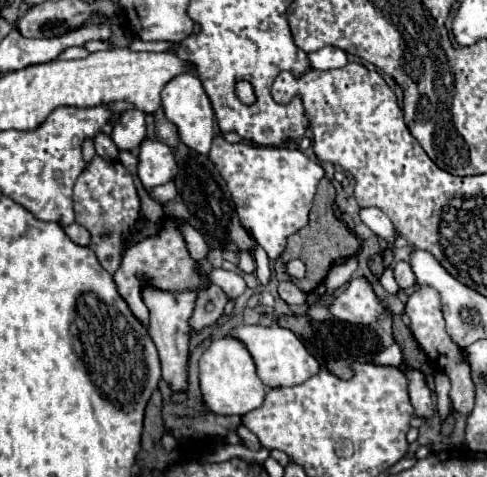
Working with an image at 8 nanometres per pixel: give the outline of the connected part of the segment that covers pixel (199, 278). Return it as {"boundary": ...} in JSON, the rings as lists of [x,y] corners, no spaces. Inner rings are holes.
{"boundary":[[[167,218],[157,236],[145,238],[143,242],[137,242],[131,248],[127,248],[127,252],[123,254],[123,262],[121,262],[119,270],[113,274],[113,280],[117,284],[117,290],[119,290],[121,298],[129,304],[131,312],[135,314],[135,318],[139,318],[143,322],[143,326],[147,326],[149,314],[147,314],[147,306],[141,298],[141,292],[147,286],[157,288],[157,290],[167,290],[167,292],[193,290],[197,294],[197,300],[195,300],[195,310],[193,310],[193,316],[191,316],[191,334],[195,334],[195,332],[201,332],[203,328],[211,326],[223,314],[223,306],[225,306],[227,298],[225,298],[223,290],[219,290],[219,286],[215,286],[215,284],[209,284],[209,286],[201,288],[209,280],[209,276],[203,274],[199,270],[199,264],[191,258],[191,254],[187,250],[187,242],[181,234],[183,224],[187,224],[187,222],[181,220],[181,218]],[[207,300],[211,300],[213,306],[215,306],[211,312],[205,310]]]}

